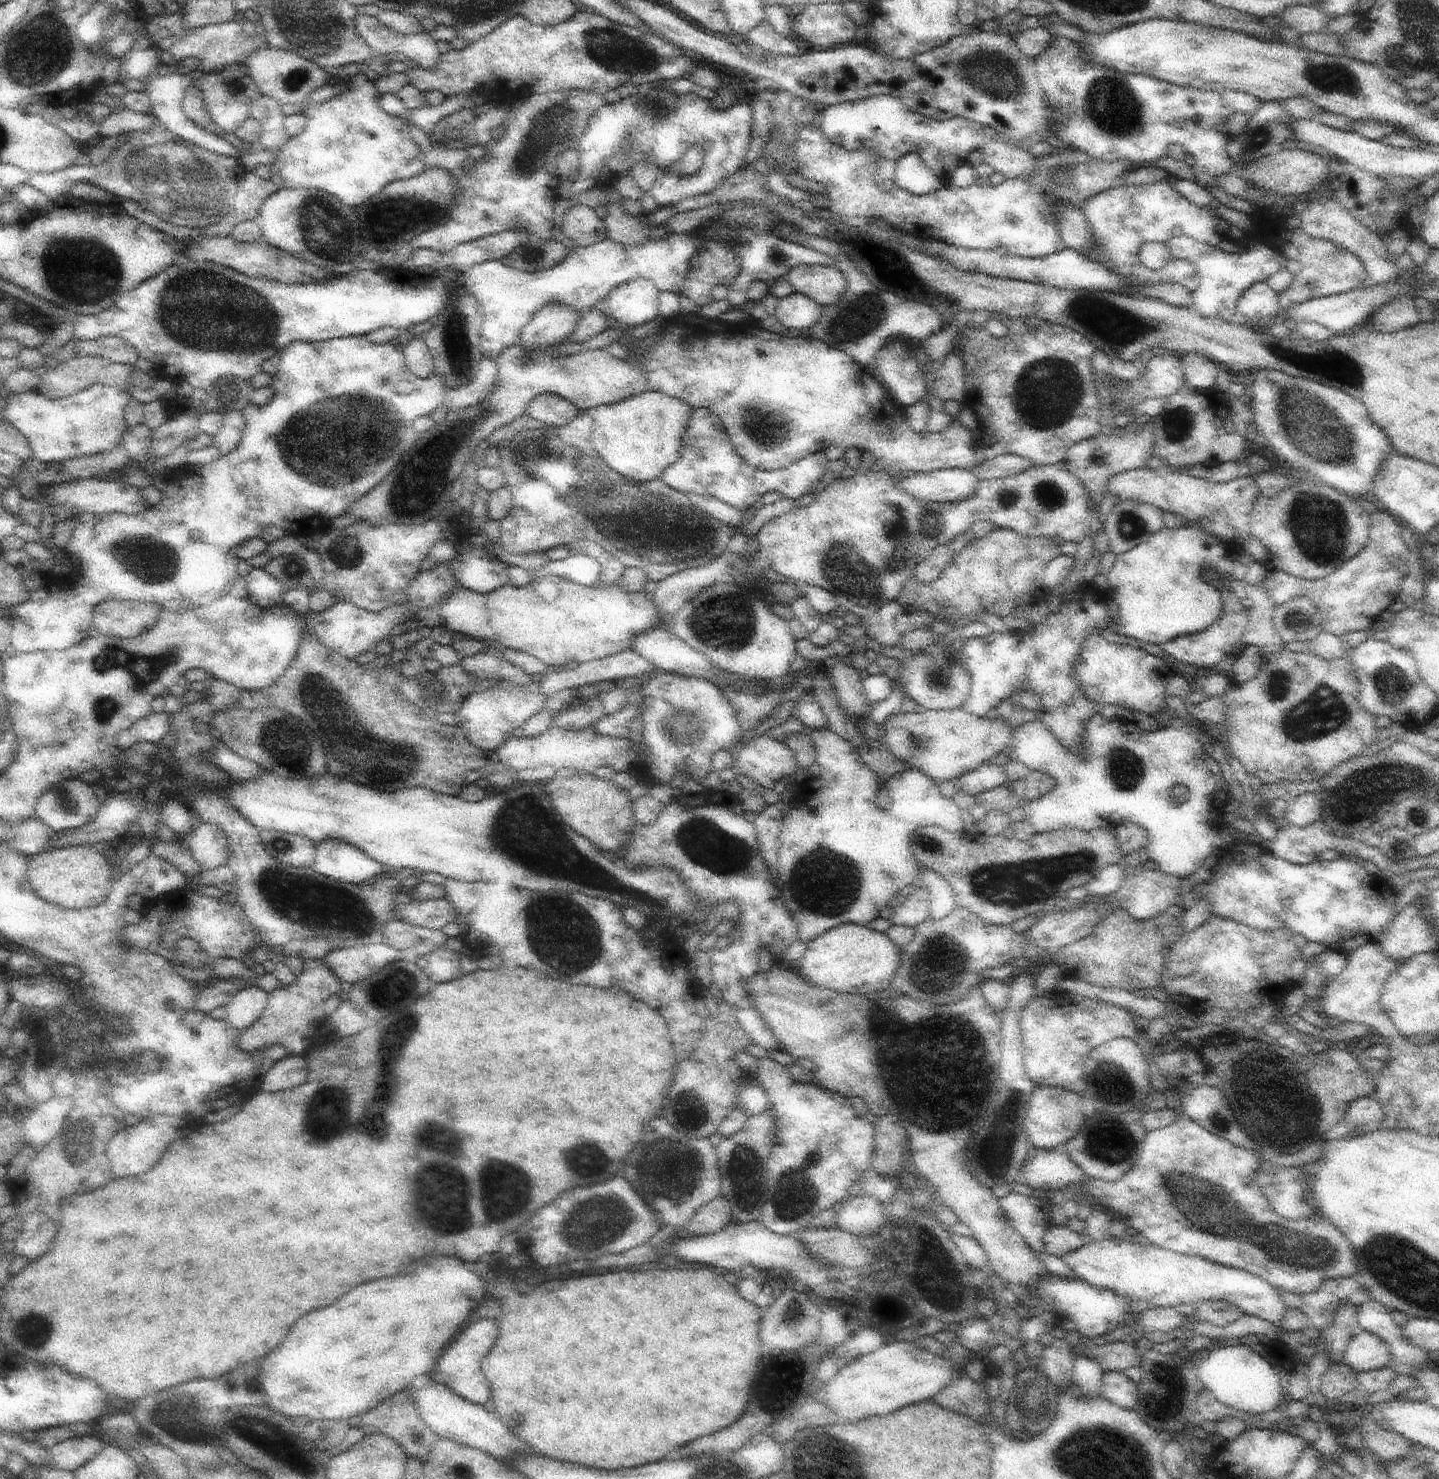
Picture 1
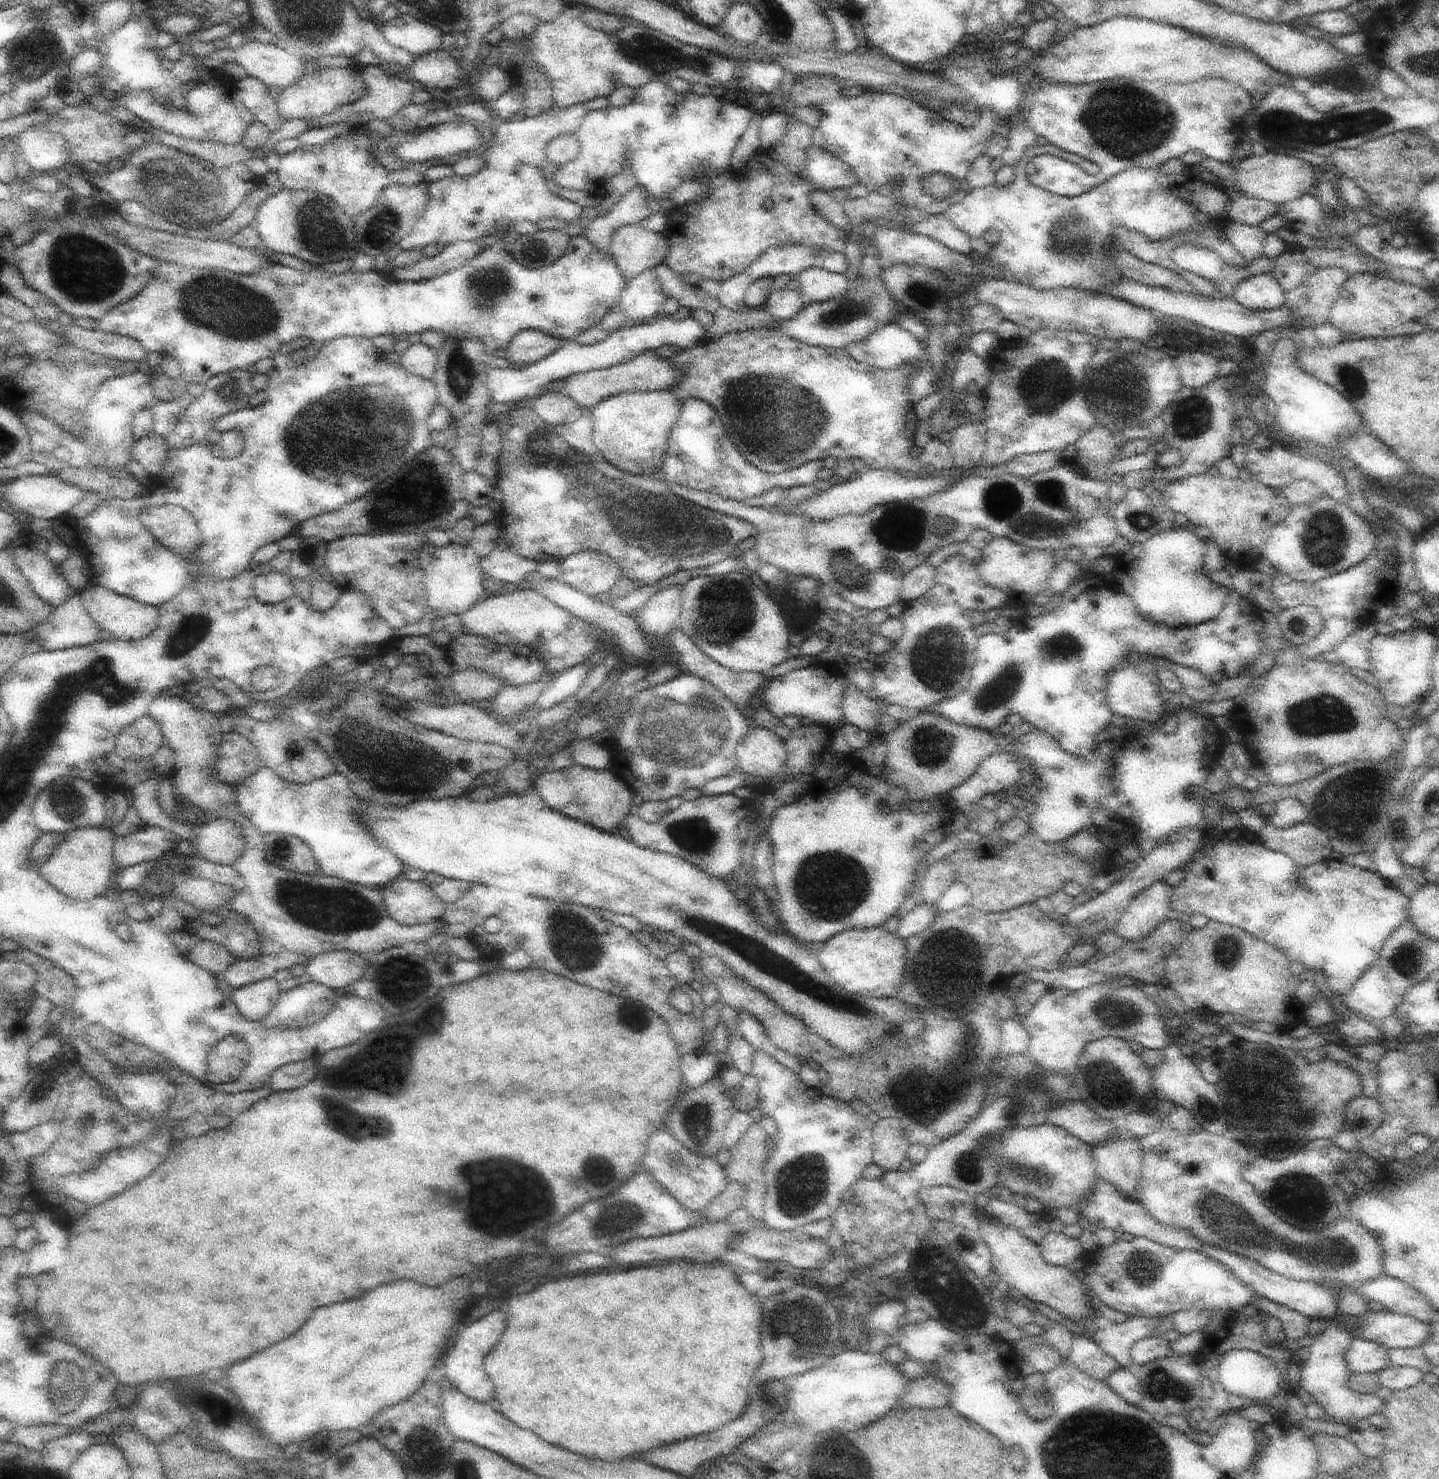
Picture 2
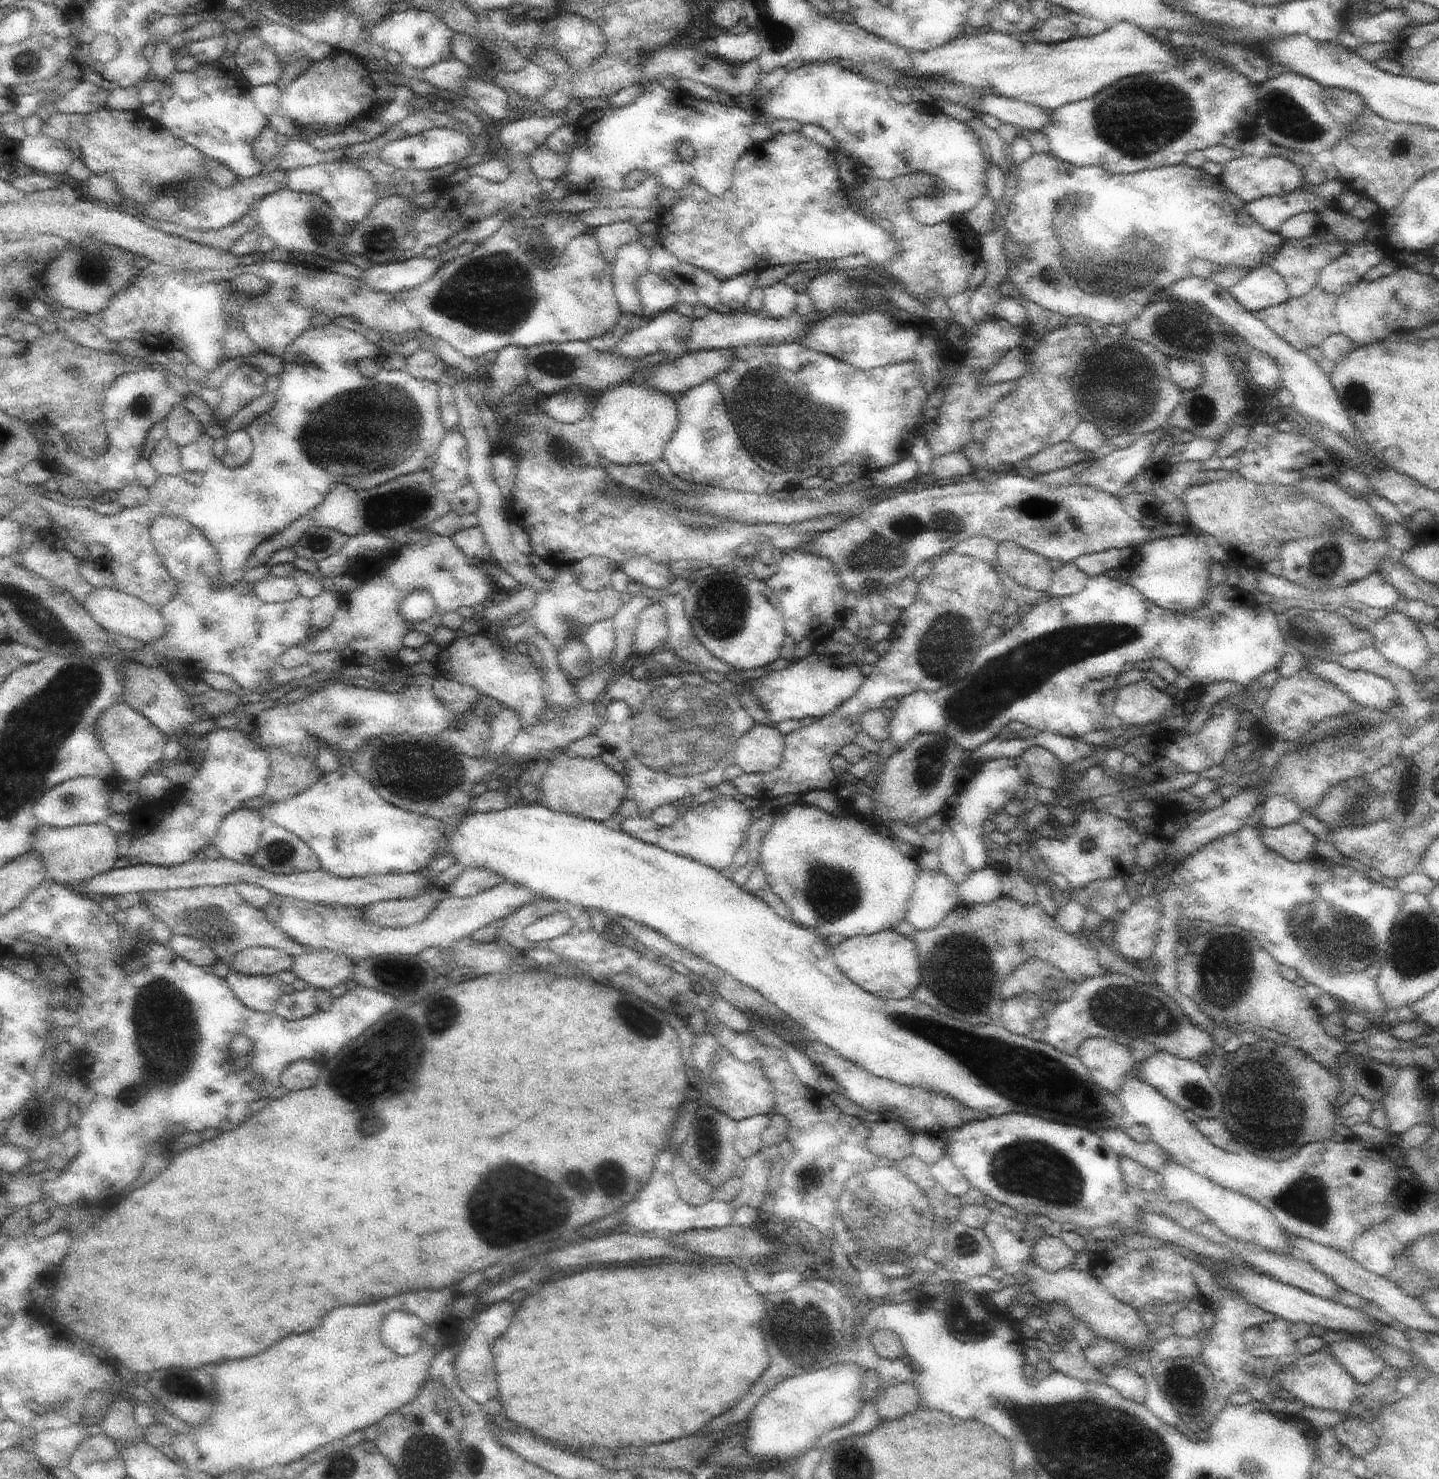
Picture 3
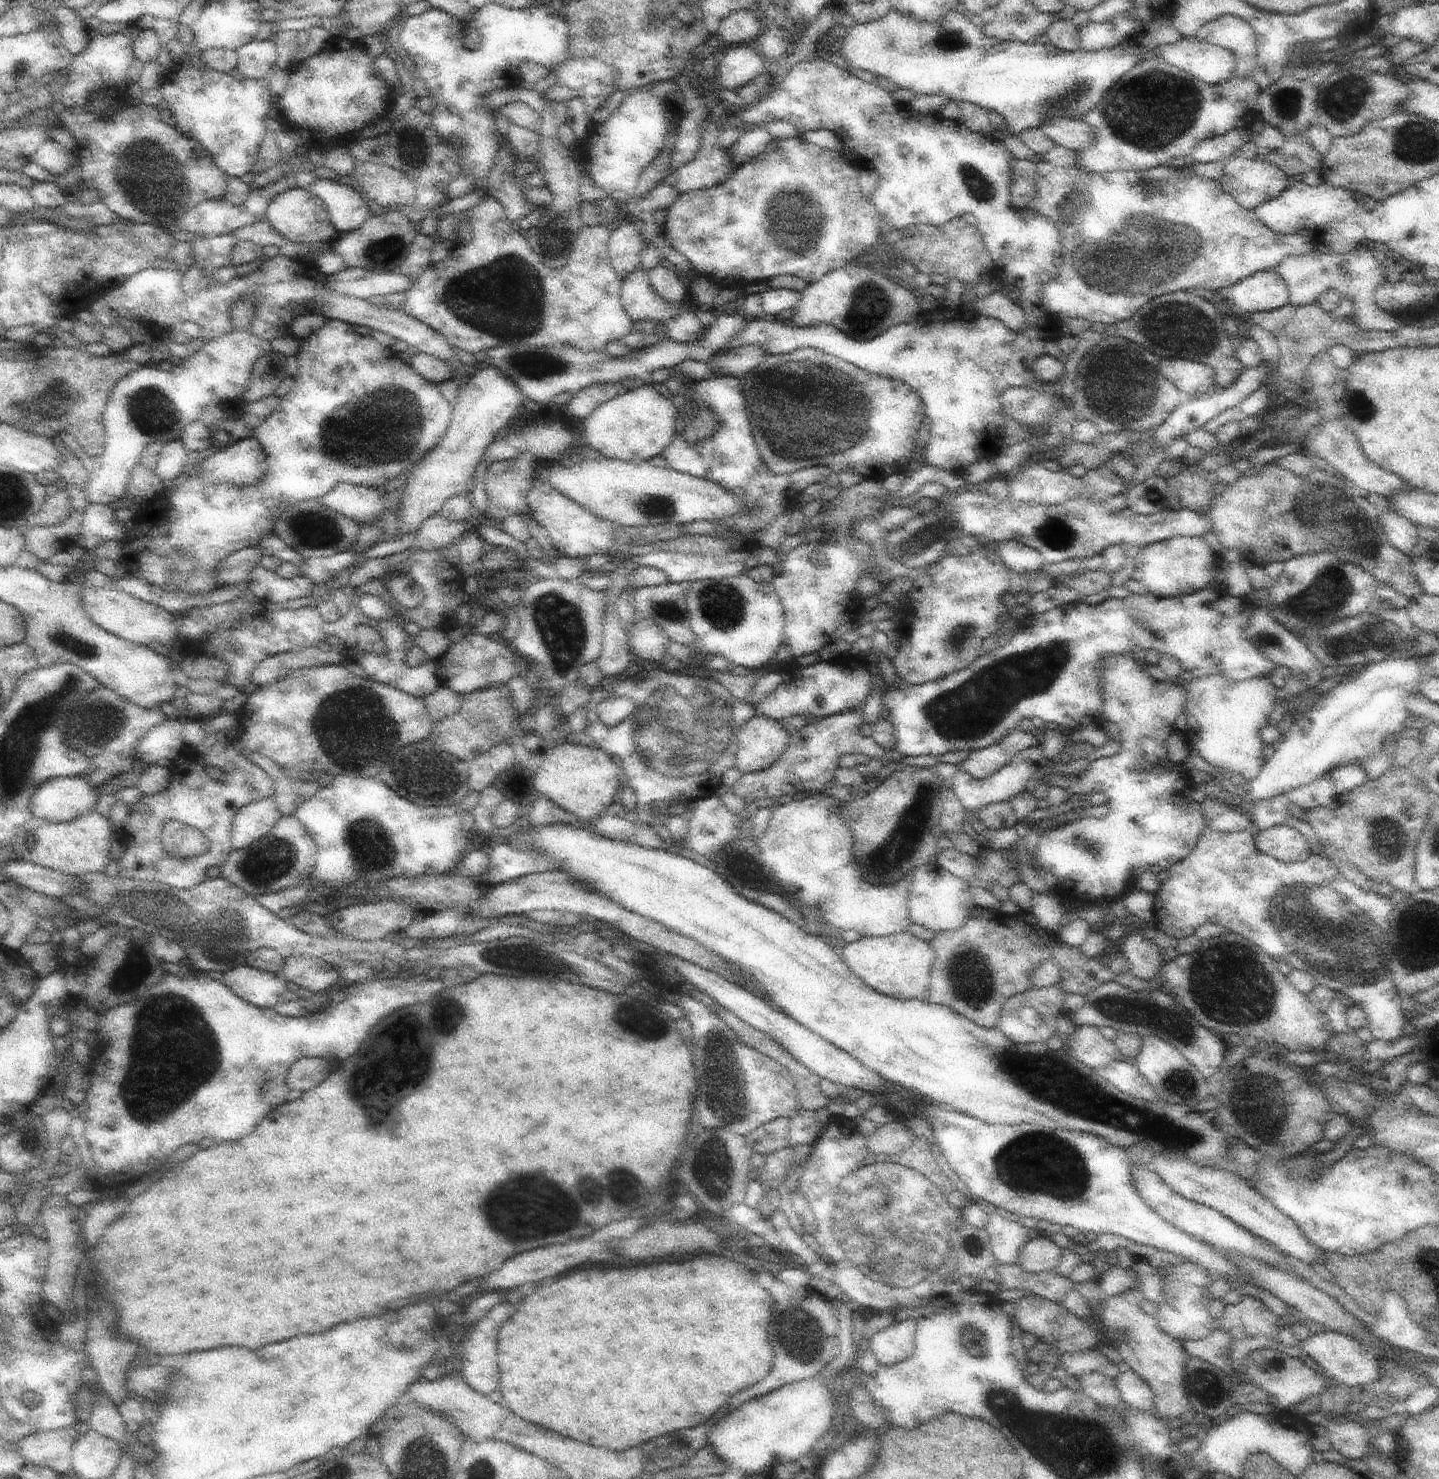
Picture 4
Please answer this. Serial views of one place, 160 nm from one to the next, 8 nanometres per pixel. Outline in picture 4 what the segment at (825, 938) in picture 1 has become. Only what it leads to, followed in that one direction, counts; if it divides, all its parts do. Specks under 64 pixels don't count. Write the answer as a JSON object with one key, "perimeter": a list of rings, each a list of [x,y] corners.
{"perimeter":[[[910,931],[861,937],[846,945],[843,959],[858,978],[882,994],[895,999],[929,1000],[931,970],[937,954],[928,941],[912,935]]]}

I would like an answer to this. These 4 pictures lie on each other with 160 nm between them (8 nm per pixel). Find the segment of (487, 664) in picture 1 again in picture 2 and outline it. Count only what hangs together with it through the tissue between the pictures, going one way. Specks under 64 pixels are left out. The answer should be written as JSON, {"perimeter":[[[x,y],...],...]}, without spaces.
{"perimeter":[[[476,668],[456,670],[449,678],[459,700],[470,704],[489,704],[507,685],[500,676]]]}

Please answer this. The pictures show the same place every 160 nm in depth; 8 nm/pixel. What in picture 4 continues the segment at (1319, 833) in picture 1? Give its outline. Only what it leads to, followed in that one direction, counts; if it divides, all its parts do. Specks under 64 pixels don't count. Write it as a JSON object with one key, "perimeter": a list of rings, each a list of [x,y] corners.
{"perimeter":[[[1286,824],[1254,830],[1253,837],[1259,851],[1284,864],[1305,861],[1311,855],[1308,839]]]}

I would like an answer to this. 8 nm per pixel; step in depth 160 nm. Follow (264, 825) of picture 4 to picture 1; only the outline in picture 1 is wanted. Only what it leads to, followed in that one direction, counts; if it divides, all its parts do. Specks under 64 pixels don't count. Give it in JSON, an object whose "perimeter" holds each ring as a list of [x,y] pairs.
{"perimeter":[[[201,821],[186,841],[195,861],[204,871],[226,865],[230,858],[229,838],[215,824]]]}

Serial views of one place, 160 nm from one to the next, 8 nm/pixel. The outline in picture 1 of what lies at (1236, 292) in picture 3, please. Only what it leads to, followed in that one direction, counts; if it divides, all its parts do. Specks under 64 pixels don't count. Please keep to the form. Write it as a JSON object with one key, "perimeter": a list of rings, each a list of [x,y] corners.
{"perimeter":[[[1258,281],[1242,294],[1237,310],[1238,318],[1248,326],[1261,326],[1280,312],[1279,293],[1267,281]]]}

